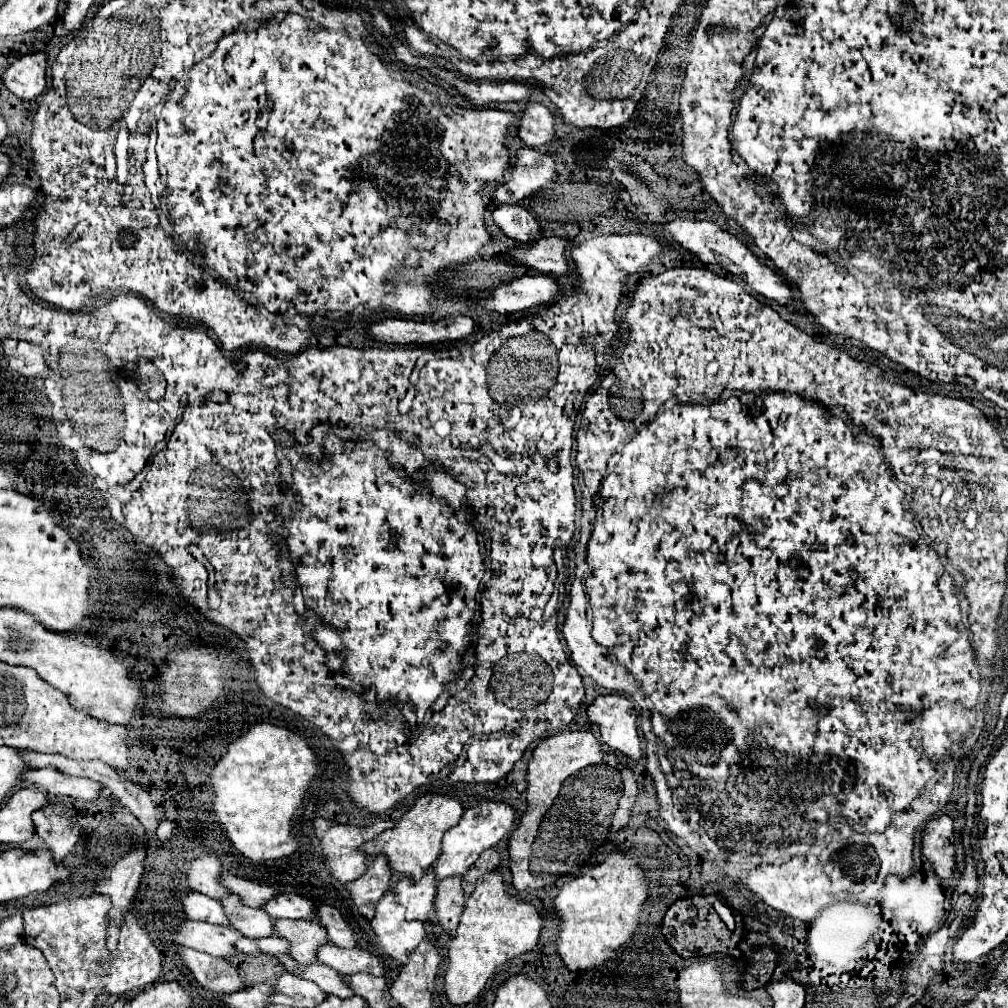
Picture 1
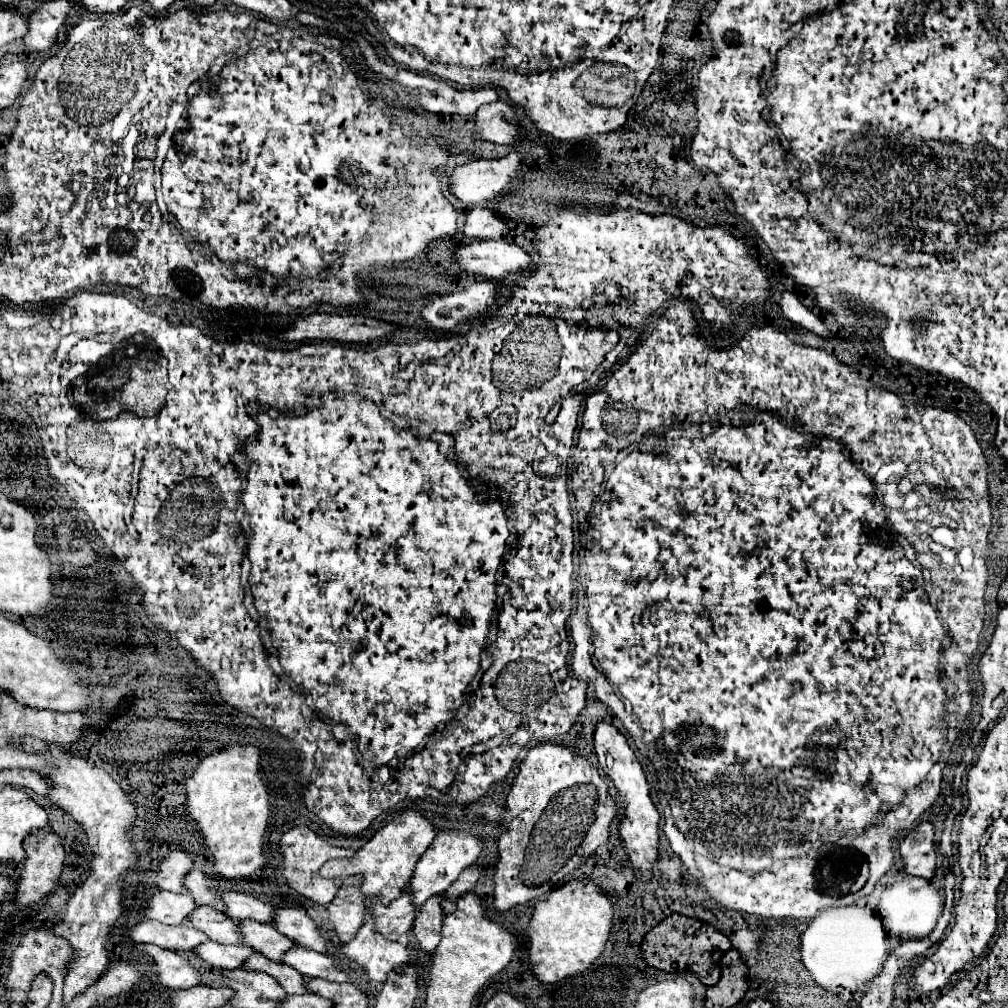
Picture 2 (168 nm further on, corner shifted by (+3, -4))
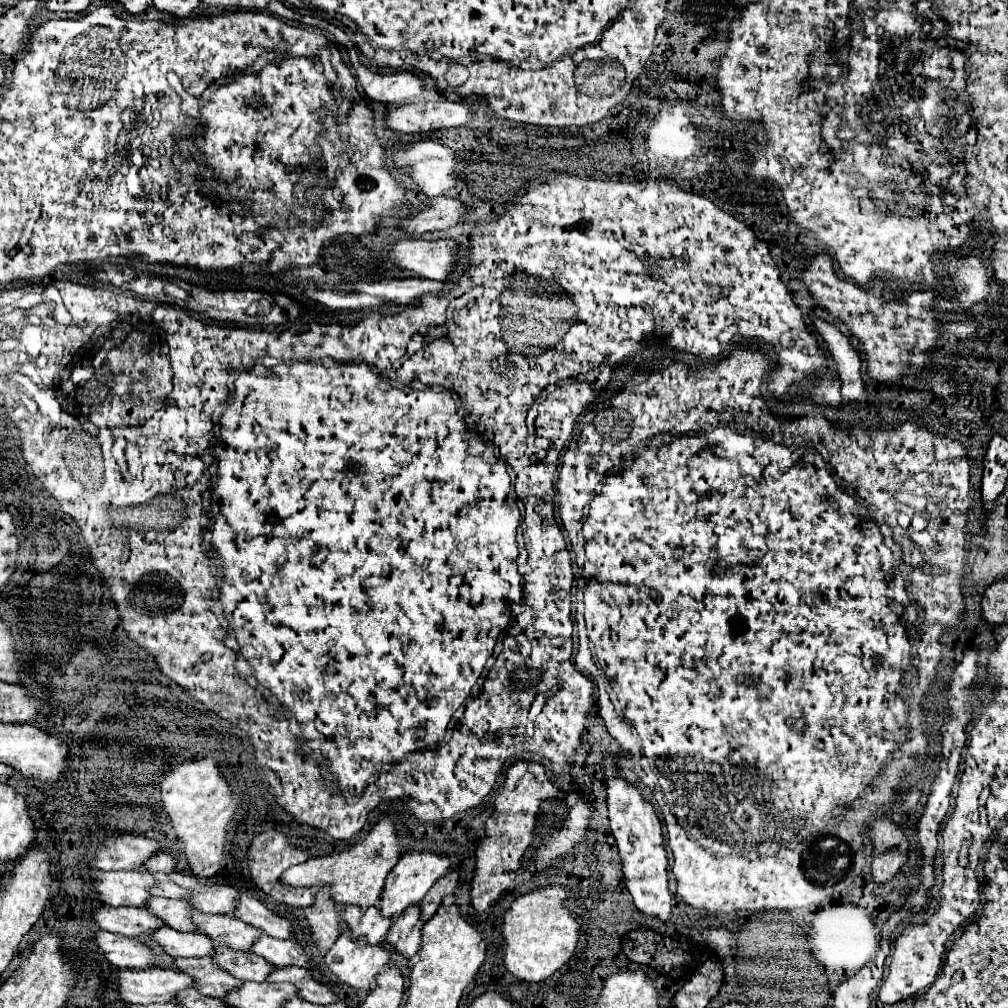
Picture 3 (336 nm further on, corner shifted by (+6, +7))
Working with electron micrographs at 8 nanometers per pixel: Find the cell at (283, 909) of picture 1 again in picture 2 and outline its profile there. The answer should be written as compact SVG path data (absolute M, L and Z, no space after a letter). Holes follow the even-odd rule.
M224 892L222 900L226 904L224 914L228 914L234 920L258 920L258 922L270 922L274 918L274 912L278 906L266 904L258 900L252 894L242 892Z

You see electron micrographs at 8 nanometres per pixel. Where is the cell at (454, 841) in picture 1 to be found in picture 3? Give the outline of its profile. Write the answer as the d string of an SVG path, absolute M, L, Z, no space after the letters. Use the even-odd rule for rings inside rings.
M407 853L399 859L399 863L389 871L385 887L383 887L383 895L379 901L379 909L383 917L393 917L397 913L403 913L409 905L415 905L417 901L421 901L425 897L425 893L431 889L431 885L443 877L443 873L449 871L449 857L441 857L435 853Z

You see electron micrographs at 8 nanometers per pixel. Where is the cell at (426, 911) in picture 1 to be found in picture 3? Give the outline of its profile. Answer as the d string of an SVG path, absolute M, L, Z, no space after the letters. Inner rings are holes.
M345 907L343 913L341 913L341 919L349 927L351 939L357 941L359 937L365 937L367 945L383 943L387 931L391 927L391 921L387 921L385 917L379 917L379 909L377 907L371 907L367 911Z

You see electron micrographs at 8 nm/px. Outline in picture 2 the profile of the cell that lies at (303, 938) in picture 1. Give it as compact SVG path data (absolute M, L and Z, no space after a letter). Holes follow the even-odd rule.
M246 920L242 924L242 934L244 934L244 944L250 944L256 948L260 954L266 958L280 962L282 956L296 946L294 940L284 936L276 926L272 924L262 924L256 920Z

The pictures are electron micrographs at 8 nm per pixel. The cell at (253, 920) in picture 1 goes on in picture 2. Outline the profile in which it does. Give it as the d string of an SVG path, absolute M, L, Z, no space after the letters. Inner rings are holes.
M212 906L196 908L190 920L194 928L198 926L198 930L206 932L214 942L220 942L220 944L242 944L244 942L238 922L226 916L224 912L214 910Z

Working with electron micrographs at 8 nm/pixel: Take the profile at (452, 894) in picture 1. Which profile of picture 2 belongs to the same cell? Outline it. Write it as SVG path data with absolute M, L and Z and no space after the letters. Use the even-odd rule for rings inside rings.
M442 894L432 896L430 900L426 900L426 904L422 904L418 908L416 914L416 922L414 922L414 936L418 938L422 950L426 952L434 952L434 948L438 946L440 940L440 930L442 930L442 922L444 922L444 910L442 910Z

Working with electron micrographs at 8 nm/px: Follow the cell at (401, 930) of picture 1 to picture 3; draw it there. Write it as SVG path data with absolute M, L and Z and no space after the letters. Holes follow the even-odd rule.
M347 929L341 931L335 945L325 955L325 967L343 985L357 991L369 991L375 985L375 975L383 971L391 951L387 945L363 945L363 941L351 941Z

